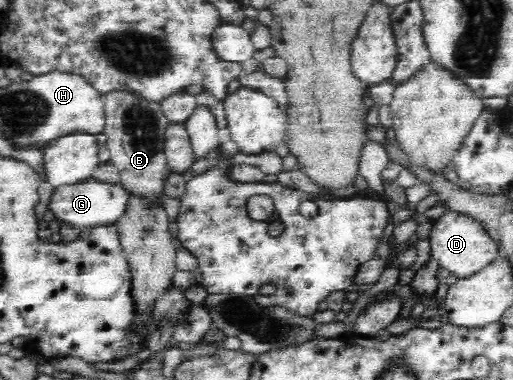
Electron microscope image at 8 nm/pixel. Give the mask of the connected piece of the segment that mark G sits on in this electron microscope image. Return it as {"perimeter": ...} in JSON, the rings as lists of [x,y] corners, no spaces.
{"perimeter":[[[92,179],[76,184],[56,186],[53,192],[50,203],[48,203],[48,210],[55,219],[78,231],[115,225],[128,203],[128,192],[122,185],[98,183]]]}

